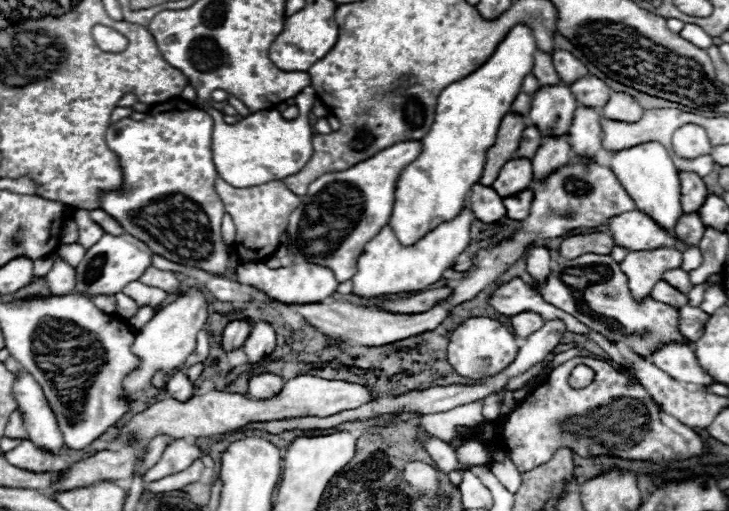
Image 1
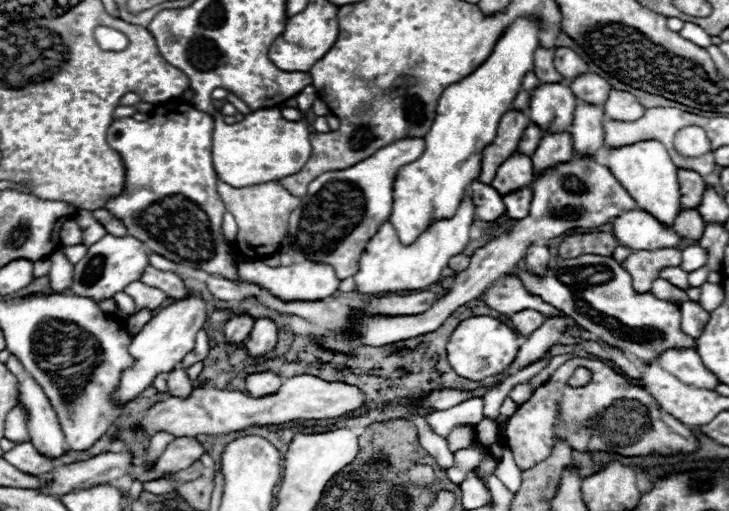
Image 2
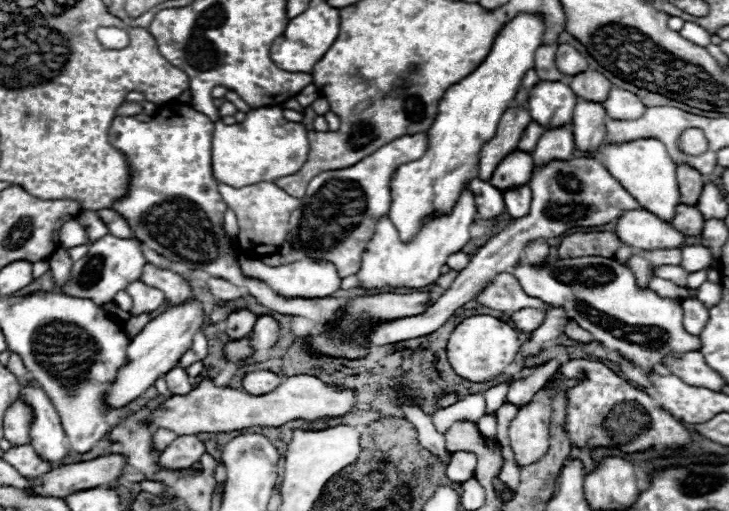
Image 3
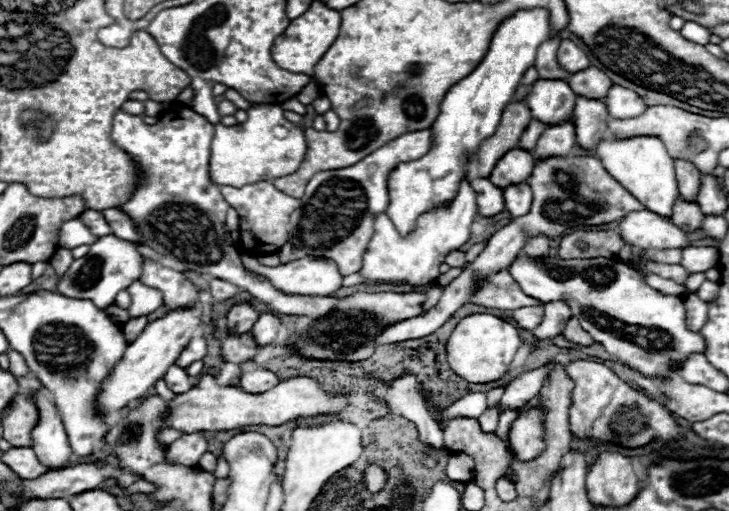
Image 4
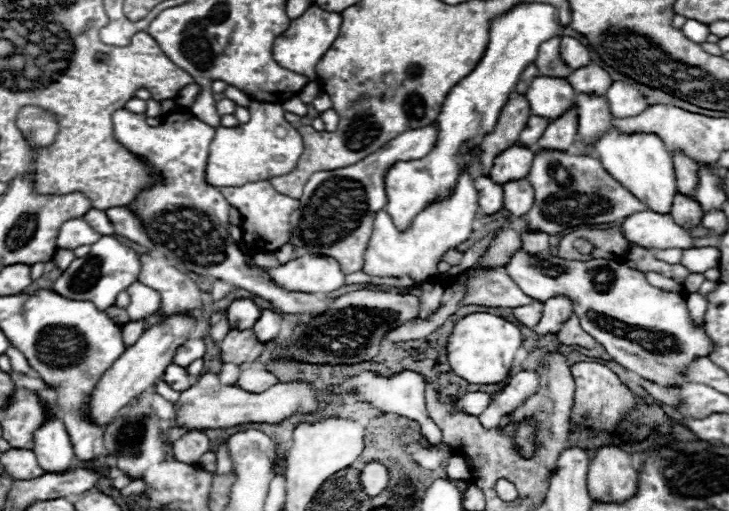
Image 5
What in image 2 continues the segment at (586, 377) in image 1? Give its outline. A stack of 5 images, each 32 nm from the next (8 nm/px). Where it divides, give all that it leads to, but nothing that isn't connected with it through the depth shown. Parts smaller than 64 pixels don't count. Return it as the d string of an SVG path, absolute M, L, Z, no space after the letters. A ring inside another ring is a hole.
M576 368L576 372L572 374L572 378L568 380L568 385L572 386L572 388L578 388L578 386L584 386L584 384L588 384L590 382L590 370L588 368Z

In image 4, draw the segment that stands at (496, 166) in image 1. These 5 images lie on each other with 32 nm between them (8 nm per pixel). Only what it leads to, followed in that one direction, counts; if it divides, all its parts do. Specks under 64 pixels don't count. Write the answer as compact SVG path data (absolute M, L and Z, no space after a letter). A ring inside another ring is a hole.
M512 102L504 108L500 124L490 140L484 140L478 150L478 176L490 178L494 170L494 162L500 160L510 148L518 146L522 130L526 130L530 122L530 108L526 102Z

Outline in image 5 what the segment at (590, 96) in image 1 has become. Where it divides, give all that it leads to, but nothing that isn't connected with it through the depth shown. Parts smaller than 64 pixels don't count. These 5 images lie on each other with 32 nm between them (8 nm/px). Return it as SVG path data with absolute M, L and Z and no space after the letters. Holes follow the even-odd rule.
M590 62L586 68L572 72L568 76L568 82L574 88L574 92L590 92L594 96L596 94L604 96L606 90L610 88L610 84L612 84L612 78L608 76L608 72L604 68Z

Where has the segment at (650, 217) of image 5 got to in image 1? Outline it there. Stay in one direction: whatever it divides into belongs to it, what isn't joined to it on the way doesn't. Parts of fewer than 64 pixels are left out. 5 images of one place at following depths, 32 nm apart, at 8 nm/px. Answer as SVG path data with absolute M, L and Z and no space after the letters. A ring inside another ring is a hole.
M638 210L610 218L608 232L612 234L616 246L628 250L650 250L650 248L672 246L676 242L674 234L662 232L662 228L650 216Z

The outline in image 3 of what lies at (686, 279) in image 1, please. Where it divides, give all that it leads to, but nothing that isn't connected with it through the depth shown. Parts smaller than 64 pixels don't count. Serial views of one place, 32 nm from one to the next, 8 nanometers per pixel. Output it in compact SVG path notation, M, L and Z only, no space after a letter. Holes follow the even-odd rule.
M660 266L660 268L656 268L656 272L654 272L654 274L656 274L656 276L660 276L660 278L666 278L666 280L670 280L670 282L678 284L678 286L688 288L688 284L686 284L688 272L686 272L682 266Z

